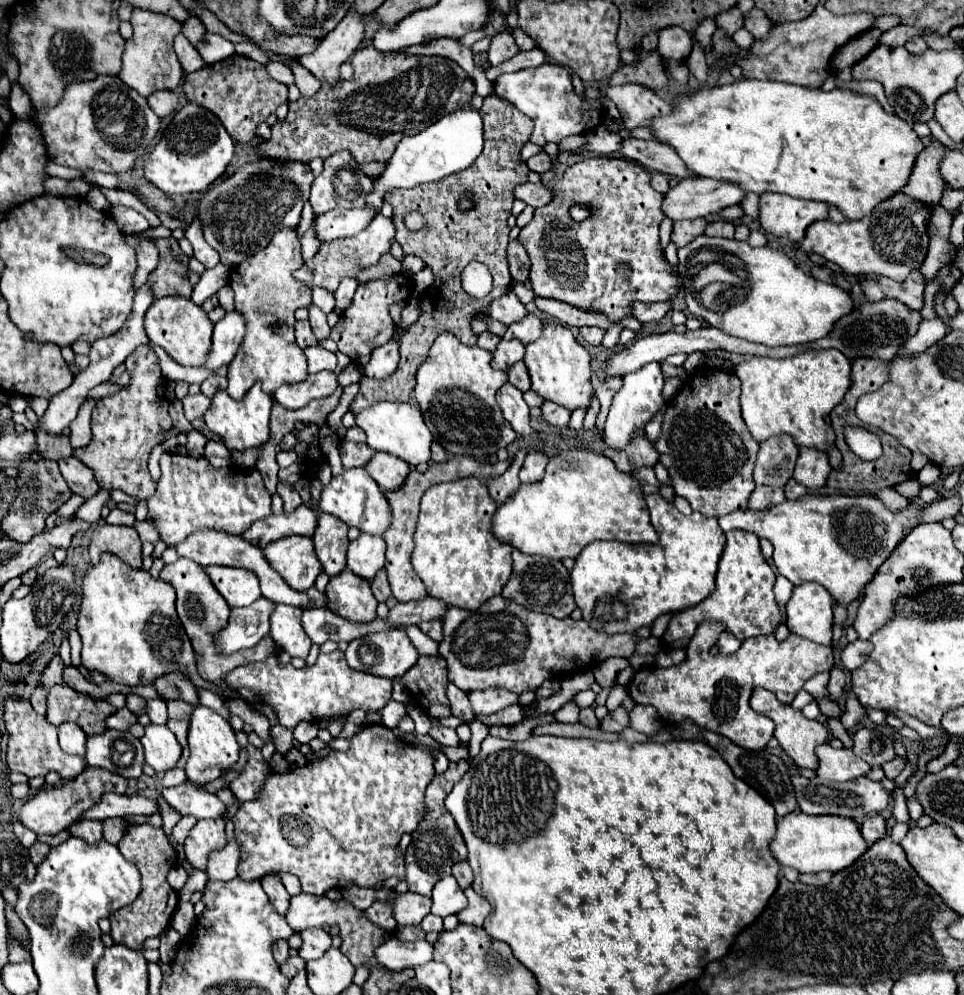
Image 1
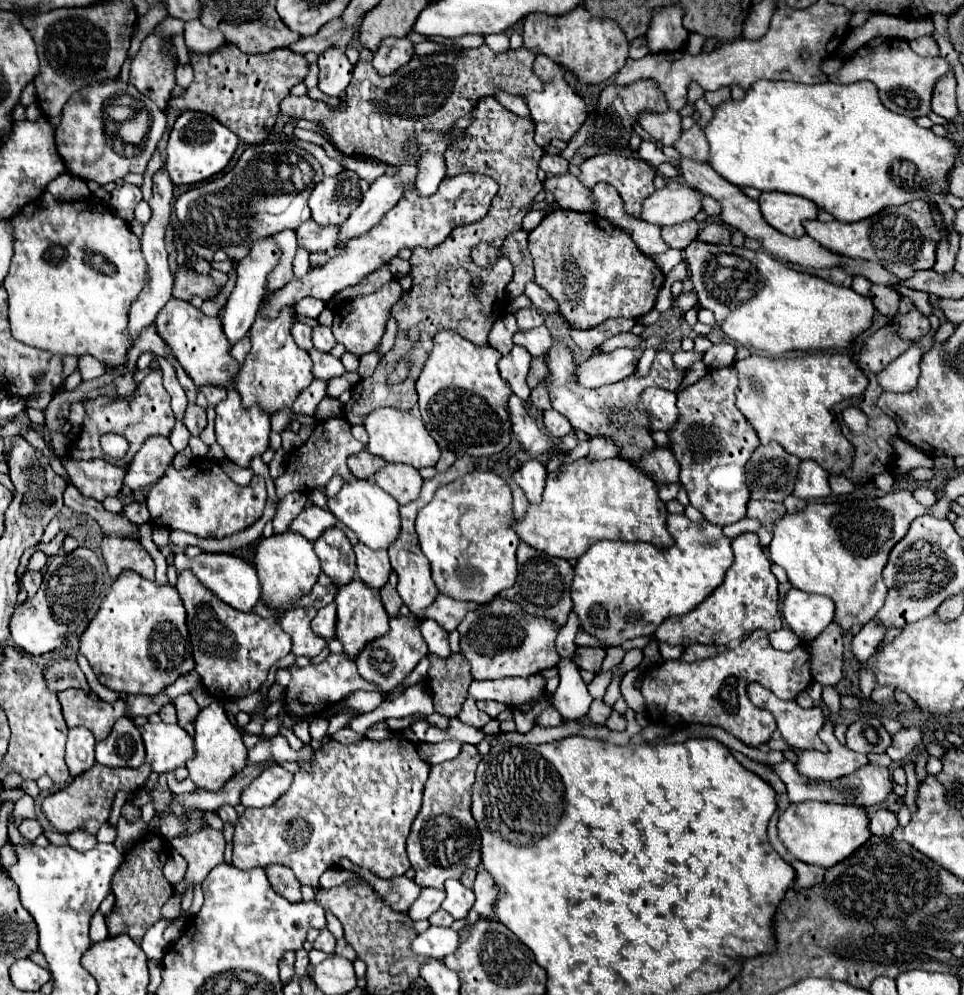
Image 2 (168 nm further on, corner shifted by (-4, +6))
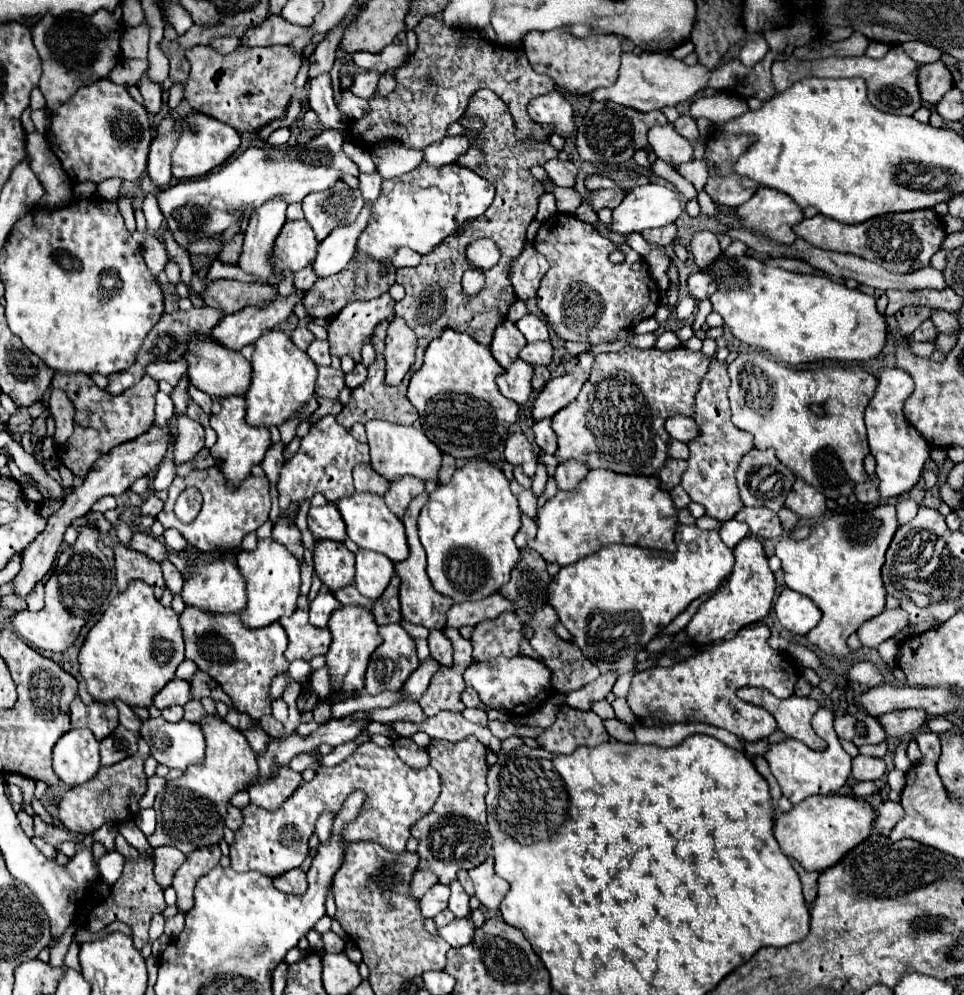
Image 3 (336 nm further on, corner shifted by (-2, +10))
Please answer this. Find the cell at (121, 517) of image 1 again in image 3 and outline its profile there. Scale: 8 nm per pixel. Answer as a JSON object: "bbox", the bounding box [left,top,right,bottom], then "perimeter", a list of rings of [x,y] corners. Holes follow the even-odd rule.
{"bbox":[140,494,162,516],"perimeter":[[[150,494],[150,496],[142,502],[142,506],[140,506],[140,512],[142,512],[144,516],[156,516],[160,510],[162,510],[162,500],[160,500],[156,494]]]}

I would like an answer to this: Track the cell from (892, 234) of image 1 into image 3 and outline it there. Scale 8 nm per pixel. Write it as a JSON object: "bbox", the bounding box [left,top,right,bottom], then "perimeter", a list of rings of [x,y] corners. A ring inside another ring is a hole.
{"bbox":[794,210,946,272],"perimeter":[[[914,210],[914,212],[892,212],[882,214],[876,218],[870,218],[860,224],[842,224],[838,220],[832,220],[828,216],[816,214],[814,218],[802,220],[794,226],[794,232],[808,240],[814,246],[820,246],[824,250],[836,250],[836,252],[848,252],[862,256],[866,260],[874,260],[876,264],[882,264],[888,272],[914,272],[918,268],[924,268],[930,264],[930,258],[940,250],[946,232],[942,226],[940,216],[932,210]]]}

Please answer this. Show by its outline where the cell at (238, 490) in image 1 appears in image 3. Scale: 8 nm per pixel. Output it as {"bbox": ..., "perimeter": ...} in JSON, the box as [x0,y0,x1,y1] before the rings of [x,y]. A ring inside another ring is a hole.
{"bbox":[156,468,270,552],"perimeter":[[[218,468],[192,470],[188,476],[176,476],[166,492],[168,492],[168,498],[164,502],[162,512],[156,518],[160,520],[160,524],[164,528],[176,528],[188,540],[188,544],[192,544],[200,552],[214,552],[218,548],[224,550],[224,548],[240,546],[242,538],[246,534],[258,530],[266,522],[268,512],[270,512],[270,496],[268,496],[268,478],[266,476],[262,476],[262,478],[248,476],[240,486],[232,486],[230,482],[224,484],[224,476]],[[188,486],[196,486],[202,492],[204,504],[202,504],[200,514],[190,524],[184,524],[174,514],[174,502],[176,502],[178,494]]]}

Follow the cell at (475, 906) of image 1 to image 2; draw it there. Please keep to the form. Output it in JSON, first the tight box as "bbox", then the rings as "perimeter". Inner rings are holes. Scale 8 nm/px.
{"bbox":[474,868,498,918],"perimeter":[[[480,868],[476,882],[474,882],[474,894],[476,894],[476,902],[474,902],[474,910],[480,914],[480,918],[494,918],[494,902],[498,896],[498,888],[490,876],[488,870]]]}

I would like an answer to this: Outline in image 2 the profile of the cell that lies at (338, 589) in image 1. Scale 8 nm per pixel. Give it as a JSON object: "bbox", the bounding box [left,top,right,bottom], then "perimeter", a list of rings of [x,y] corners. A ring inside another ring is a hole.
{"bbox":[336,580,388,660],"perimeter":[[[352,580],[346,586],[340,586],[338,596],[336,596],[336,606],[338,606],[338,620],[336,620],[336,638],[342,642],[344,652],[356,660],[356,652],[368,644],[368,640],[376,640],[388,632],[388,614],[384,612],[382,600],[376,590],[368,588],[360,580]]]}

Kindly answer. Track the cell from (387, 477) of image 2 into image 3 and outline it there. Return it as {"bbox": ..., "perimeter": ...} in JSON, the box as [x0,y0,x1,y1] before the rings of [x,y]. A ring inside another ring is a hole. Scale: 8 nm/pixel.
{"bbox":[384,476,424,518],"perimeter":[[[402,476],[402,480],[392,480],[388,492],[384,494],[384,500],[388,504],[388,508],[402,518],[404,508],[410,504],[410,500],[414,496],[418,496],[420,492],[424,492],[424,482],[420,478],[414,476]]]}

